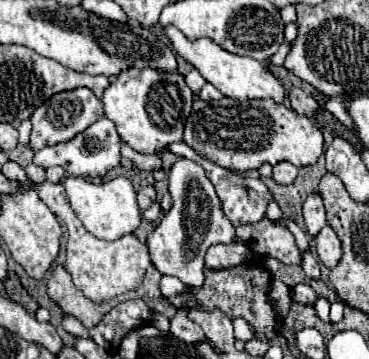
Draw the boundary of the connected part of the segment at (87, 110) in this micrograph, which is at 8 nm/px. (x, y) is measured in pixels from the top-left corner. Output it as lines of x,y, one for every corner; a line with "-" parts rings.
77,87
77,89
71,89
71,91
55,93
41,107
37,107
35,113
31,115
33,131
31,131
31,143
29,143
29,147
35,149
35,151
39,151
39,149
47,147
47,145
55,145
59,141
69,141
77,133
85,131
89,125
93,125
95,121
99,121
101,117
103,117
103,103
101,103
101,99
95,97
95,93
91,89

